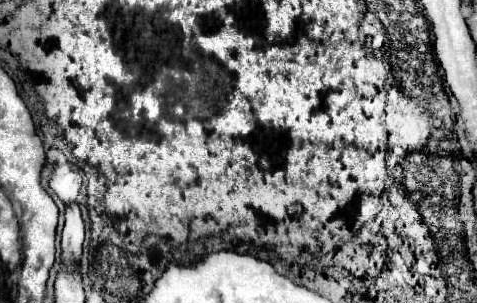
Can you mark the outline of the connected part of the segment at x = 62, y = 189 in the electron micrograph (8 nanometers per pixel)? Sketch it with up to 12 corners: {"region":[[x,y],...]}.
{"region":[[54,173],[50,189],[64,205],[80,205],[82,175]]}

